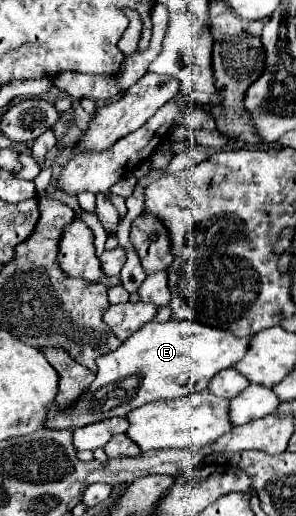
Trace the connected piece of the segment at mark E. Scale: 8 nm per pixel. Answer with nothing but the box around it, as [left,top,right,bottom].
[45,321,251,429]

